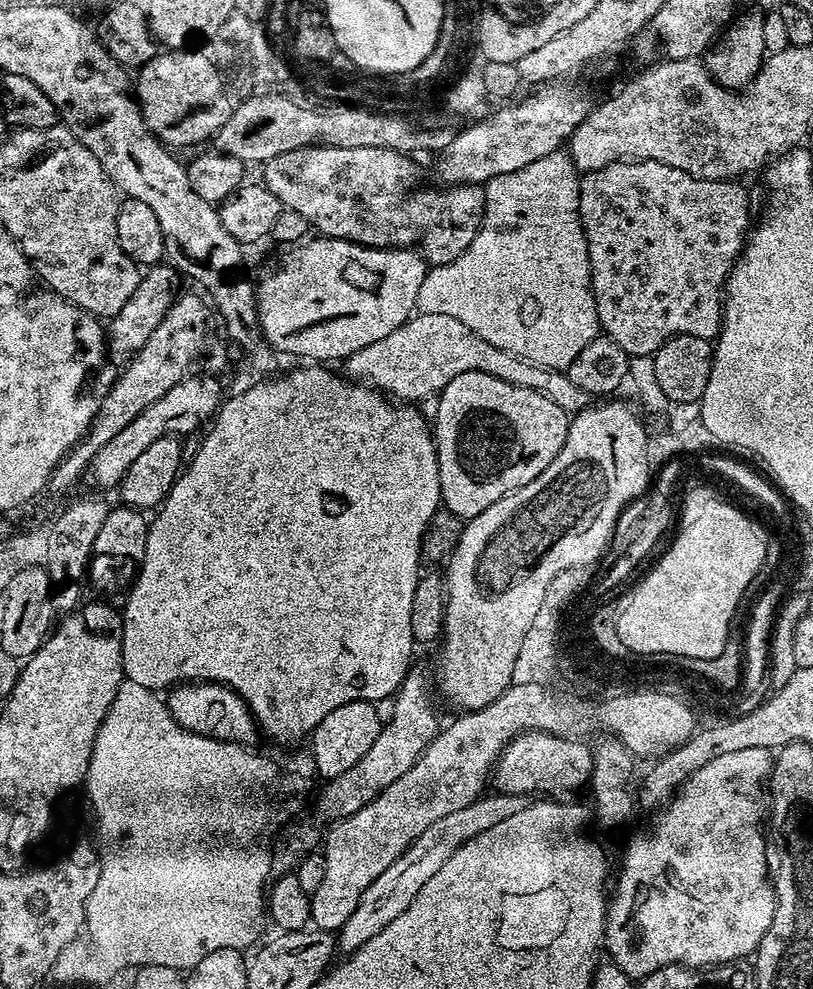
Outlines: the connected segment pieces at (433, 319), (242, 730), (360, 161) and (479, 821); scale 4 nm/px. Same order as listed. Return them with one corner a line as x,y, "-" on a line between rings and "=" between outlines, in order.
446,314
409,316
392,334
344,360
342,367
349,377
400,402
420,402
416,400
435,397
446,385
454,382
458,374
481,372
494,374
494,378
502,378
502,382
510,382
510,386
538,390
538,394
546,394
550,402
562,406
562,410
569,414
581,412
590,404
590,394
582,390
582,386
574,386
567,371
538,366
538,362
530,362
530,358
522,358
518,354
510,354
510,350
493,346
486,342
486,338
474,334
470,326
=
185,682
175,685
167,696
170,714
187,732
202,734
215,740
229,740
239,746
251,745
251,740
258,736
258,725
247,702
233,688
227,688
224,684
=
311,144
308,148
290,150
286,154
278,154
278,158
270,158
264,161
262,165
262,171
264,171
262,184
270,190
270,194
274,194
274,198
278,198
284,203
287,211
302,214
302,218
306,218
306,222
321,237
344,239
351,243
372,248
412,248
415,246
429,265
449,264
454,262
454,258
458,258
458,254
467,250
470,242
474,242
474,234
478,234
480,223
484,220
484,189
474,184
457,184
455,186
420,188
417,192
412,192
416,188
416,183
420,180
420,168
412,160
415,159
411,155
395,152
389,148
331,148
325,144
=
499,790
493,793
493,796
481,794
474,802
470,802
470,806
462,806
462,810
453,810
451,814
438,818
438,822
434,822
427,830
422,830
422,834
418,834
418,838
414,838
414,842
410,842
410,846
406,846
406,850
402,850
402,854
394,858
394,862
390,862
390,866
386,866
386,870
382,870
382,874
374,878
374,882
370,882
370,886
366,886
362,898
358,898
358,906
354,906
354,914
350,914
350,918
346,918
344,925
338,929
338,948
341,953
357,952
363,944
370,942
370,938
374,938
374,934
378,934
378,930
386,930
386,926
390,926
390,922
394,922
394,918
398,918
398,914
402,914
406,906
414,902
414,898
418,898
418,890
422,890
422,886
426,886
426,882
430,882
430,878
438,874
442,862
446,862
446,858
450,858
454,850
470,842
470,838
478,838
478,834
490,830
490,826
498,826
498,822
506,822
506,818
512,818
514,814
518,814
518,810
526,806
525,797
518,794
506,794

